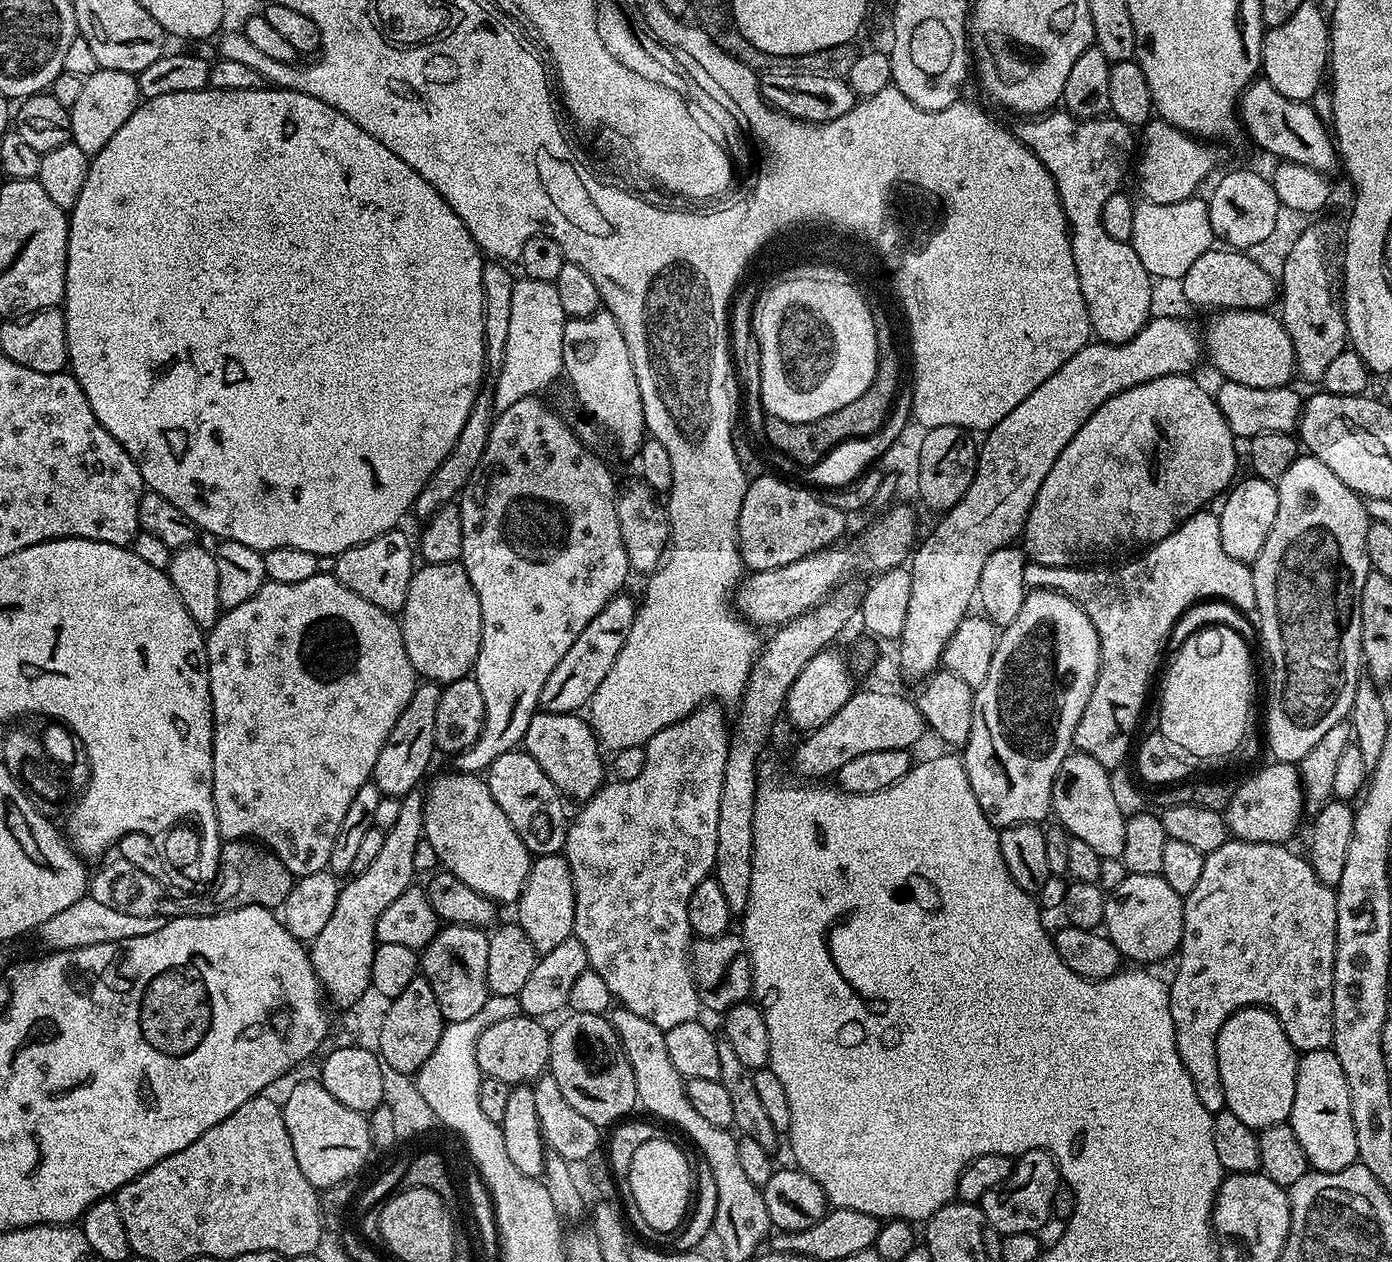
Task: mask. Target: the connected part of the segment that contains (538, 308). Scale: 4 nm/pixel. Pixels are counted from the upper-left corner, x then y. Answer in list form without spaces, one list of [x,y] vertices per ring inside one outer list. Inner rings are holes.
[[[527,278],[516,280],[514,295],[510,301],[510,327],[506,337],[506,356],[495,373],[496,385],[490,389],[492,406],[497,413],[504,412],[514,402],[527,396],[540,394],[556,379],[561,379],[562,330],[566,317],[562,301],[553,282],[538,282]]]

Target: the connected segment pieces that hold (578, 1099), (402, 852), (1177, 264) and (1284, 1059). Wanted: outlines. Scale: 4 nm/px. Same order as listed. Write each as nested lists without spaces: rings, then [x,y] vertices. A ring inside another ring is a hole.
[[[572,1012],[556,1029],[553,1027],[550,1032],[550,1054],[548,1055],[547,1071],[554,1078],[554,1082],[558,1082],[566,1102],[570,1102],[570,1106],[574,1106],[574,1110],[578,1110],[578,1114],[590,1118],[590,1122],[594,1122],[597,1126],[615,1125],[629,1115],[627,1112],[632,1107],[634,1109],[637,1107],[634,1070],[626,1058],[622,1042],[607,1015],[599,1016],[598,1014]]]
[[[419,791],[409,792],[401,799],[399,817],[385,831],[382,850],[374,862],[366,866],[366,870],[355,873],[347,881],[349,884],[341,887],[338,902],[334,902],[334,914],[330,914],[330,922],[326,922],[326,926],[322,926],[322,934],[311,941],[312,969],[320,980],[323,995],[329,1001],[332,999],[340,1010],[357,1002],[363,992],[372,986],[370,966],[374,962],[374,950],[378,943],[376,923],[378,918],[382,918],[382,910],[386,910],[394,898],[413,887],[415,880],[412,879],[418,876],[414,870],[414,846],[418,846],[423,835],[424,797]]]
[[[1191,198],[1170,205],[1159,205],[1147,199],[1136,204],[1136,236],[1144,244],[1156,244],[1160,255],[1160,276],[1164,280],[1179,282],[1197,258],[1202,258],[1213,247],[1207,199]]]
[[[1253,1006],[1240,1008],[1222,1026],[1216,1043],[1218,1050],[1218,1074],[1222,1078],[1224,1091],[1224,1107],[1233,1112],[1246,1126],[1263,1130],[1283,1124],[1292,1115],[1294,1106],[1294,1086],[1296,1085],[1296,1047],[1286,1038],[1286,1030],[1282,1030],[1282,1022],[1268,1008]]]

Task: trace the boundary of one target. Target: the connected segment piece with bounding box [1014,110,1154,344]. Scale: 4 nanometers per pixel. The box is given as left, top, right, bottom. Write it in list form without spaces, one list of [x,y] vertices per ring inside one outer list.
[[[1053,110],[1020,122],[1014,134],[1046,166],[1056,183],[1070,229],[1078,286],[1082,286],[1095,339],[1106,344],[1130,342],[1153,315],[1152,280],[1133,245],[1106,234],[1102,206],[1106,206],[1110,194],[1121,191],[1124,171],[1130,168],[1128,151],[1131,153],[1138,144],[1133,129],[1115,118],[1078,120],[1067,110]]]

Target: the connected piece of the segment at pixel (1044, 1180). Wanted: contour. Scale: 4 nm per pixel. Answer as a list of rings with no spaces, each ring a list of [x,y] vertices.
[[[1028,1148],[1021,1156],[1015,1157],[1010,1178],[990,1190],[978,1202],[978,1206],[986,1214],[986,1222],[1001,1236],[1010,1234],[1039,1233],[1040,1228],[1053,1219],[1052,1203],[1054,1190],[1061,1183],[1060,1167],[1056,1159],[1046,1150]]]

